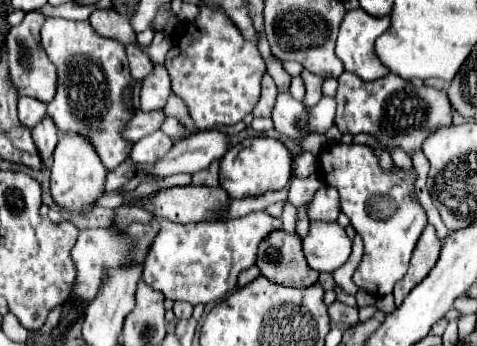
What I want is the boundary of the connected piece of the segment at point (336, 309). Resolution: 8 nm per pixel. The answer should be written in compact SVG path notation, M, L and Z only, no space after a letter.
M334 302L328 306L328 314L330 314L330 320L336 324L348 324L348 326L358 324L358 308L356 306L346 306L342 302Z

